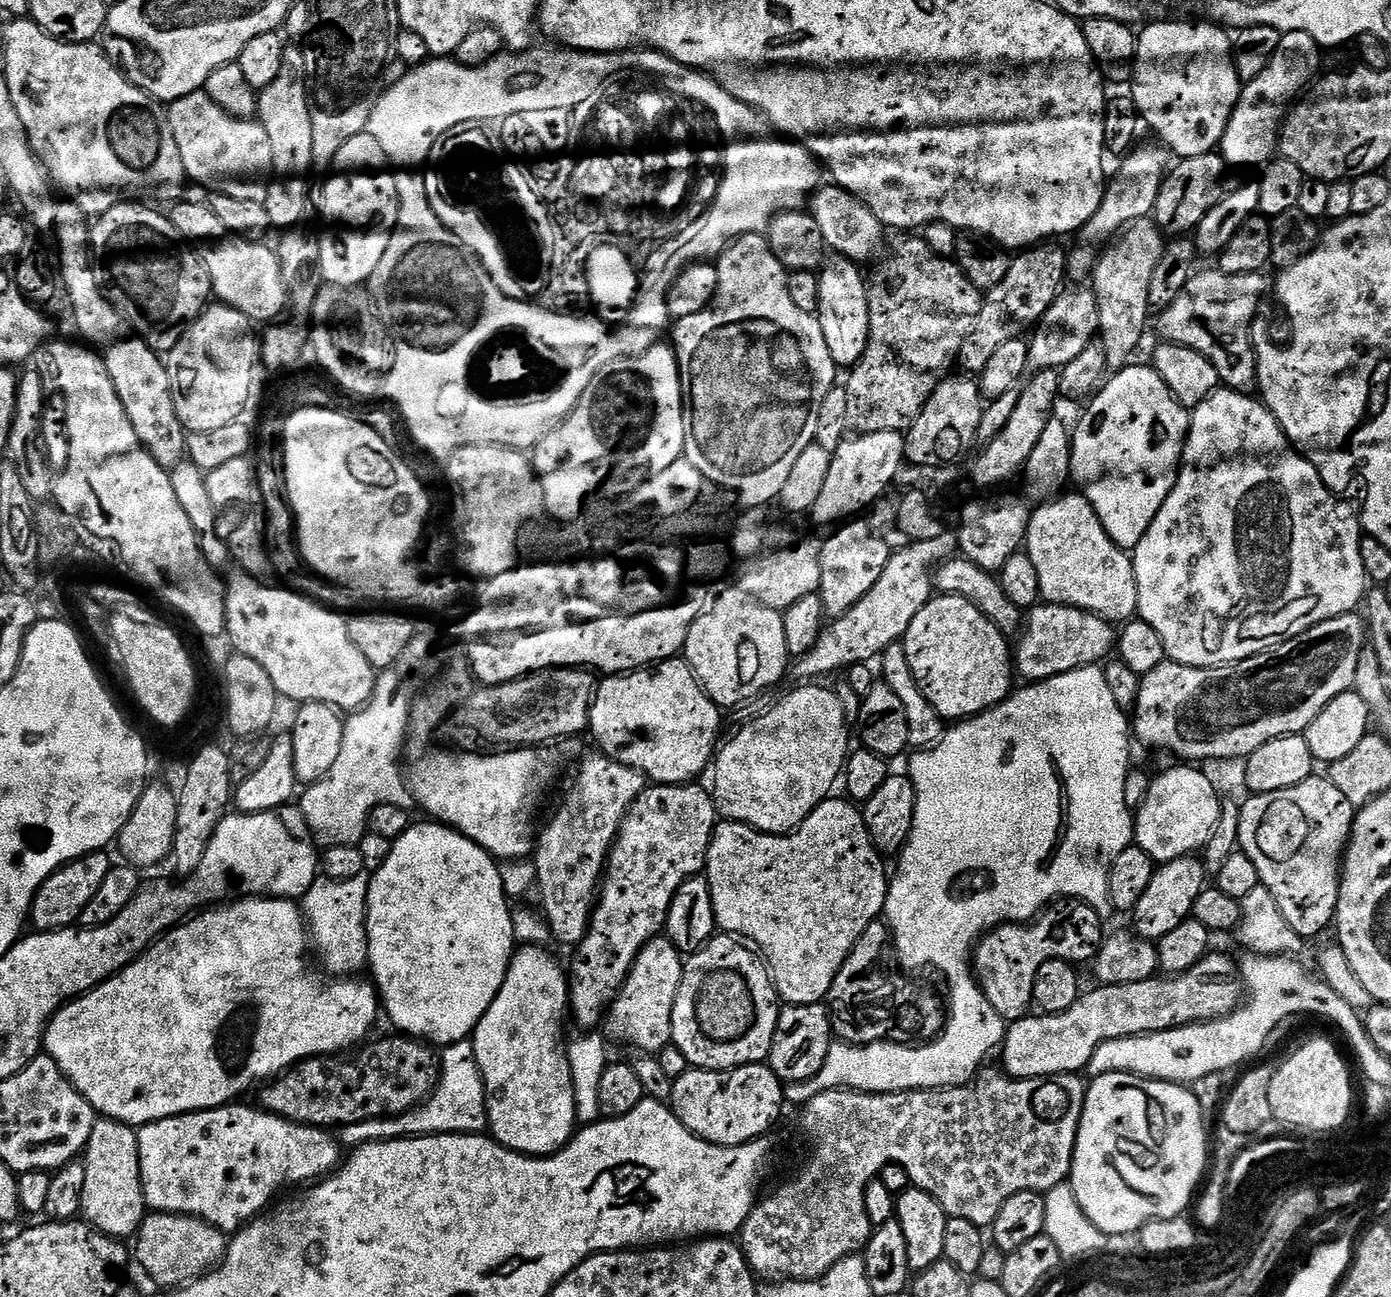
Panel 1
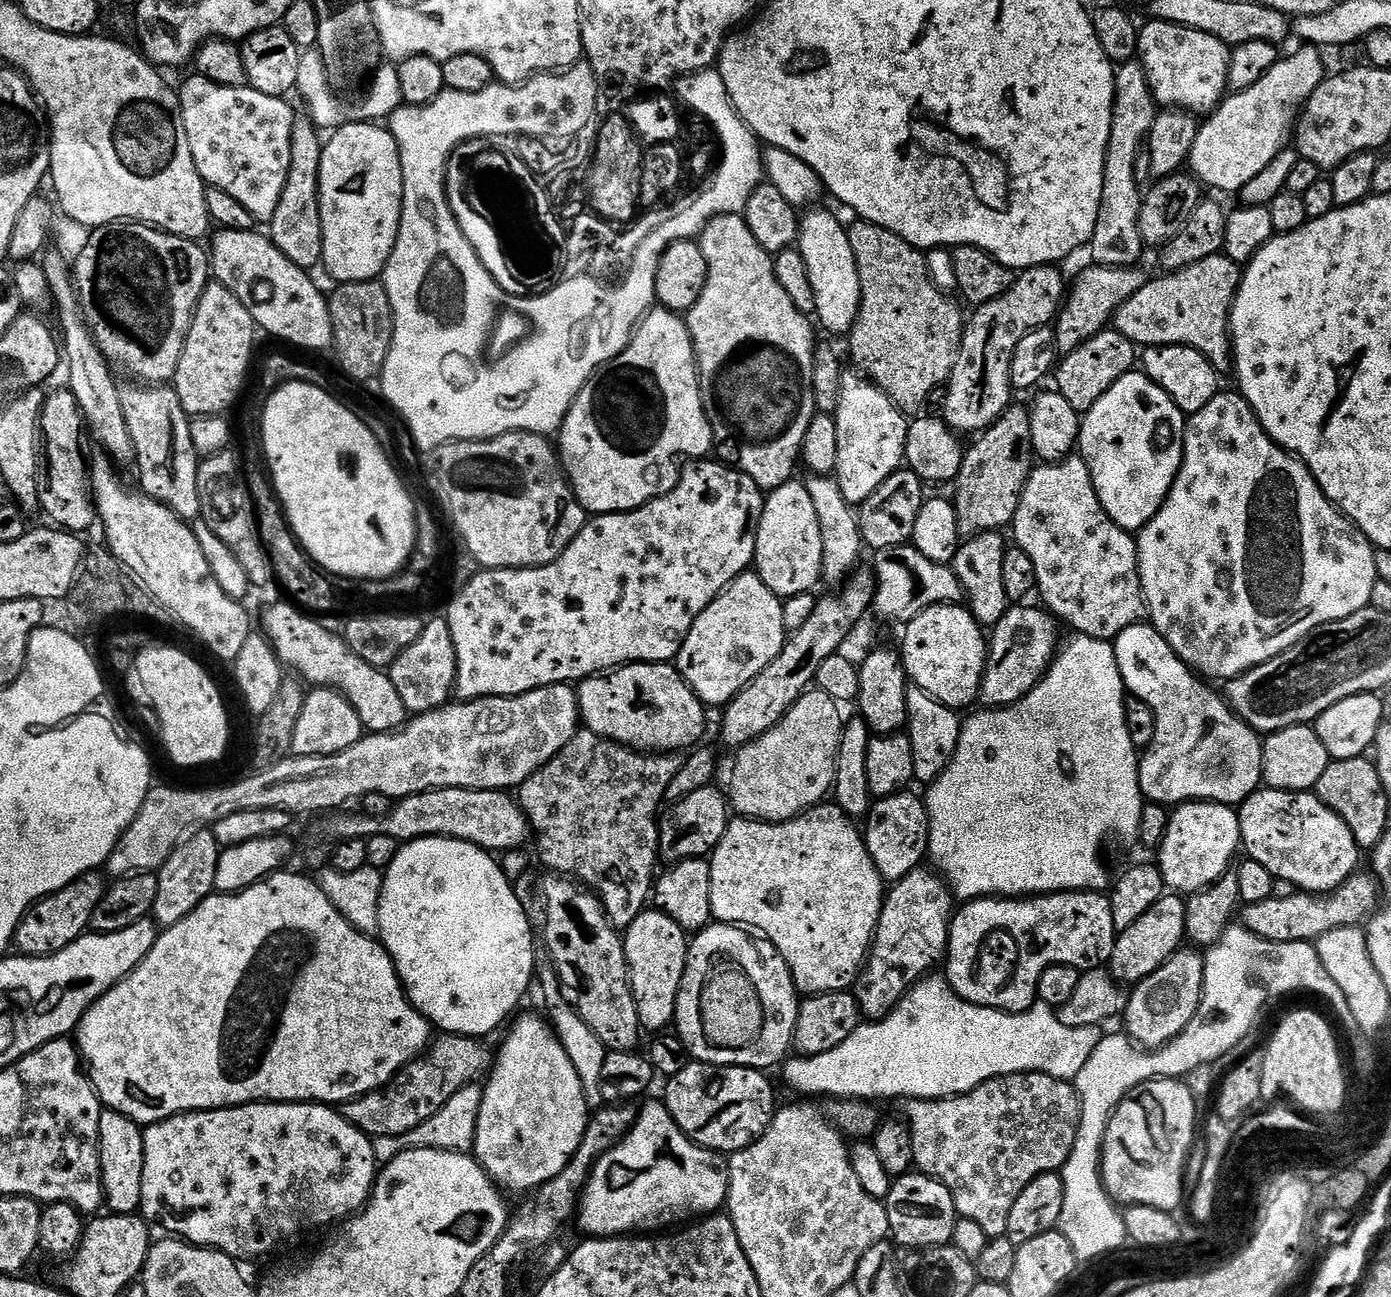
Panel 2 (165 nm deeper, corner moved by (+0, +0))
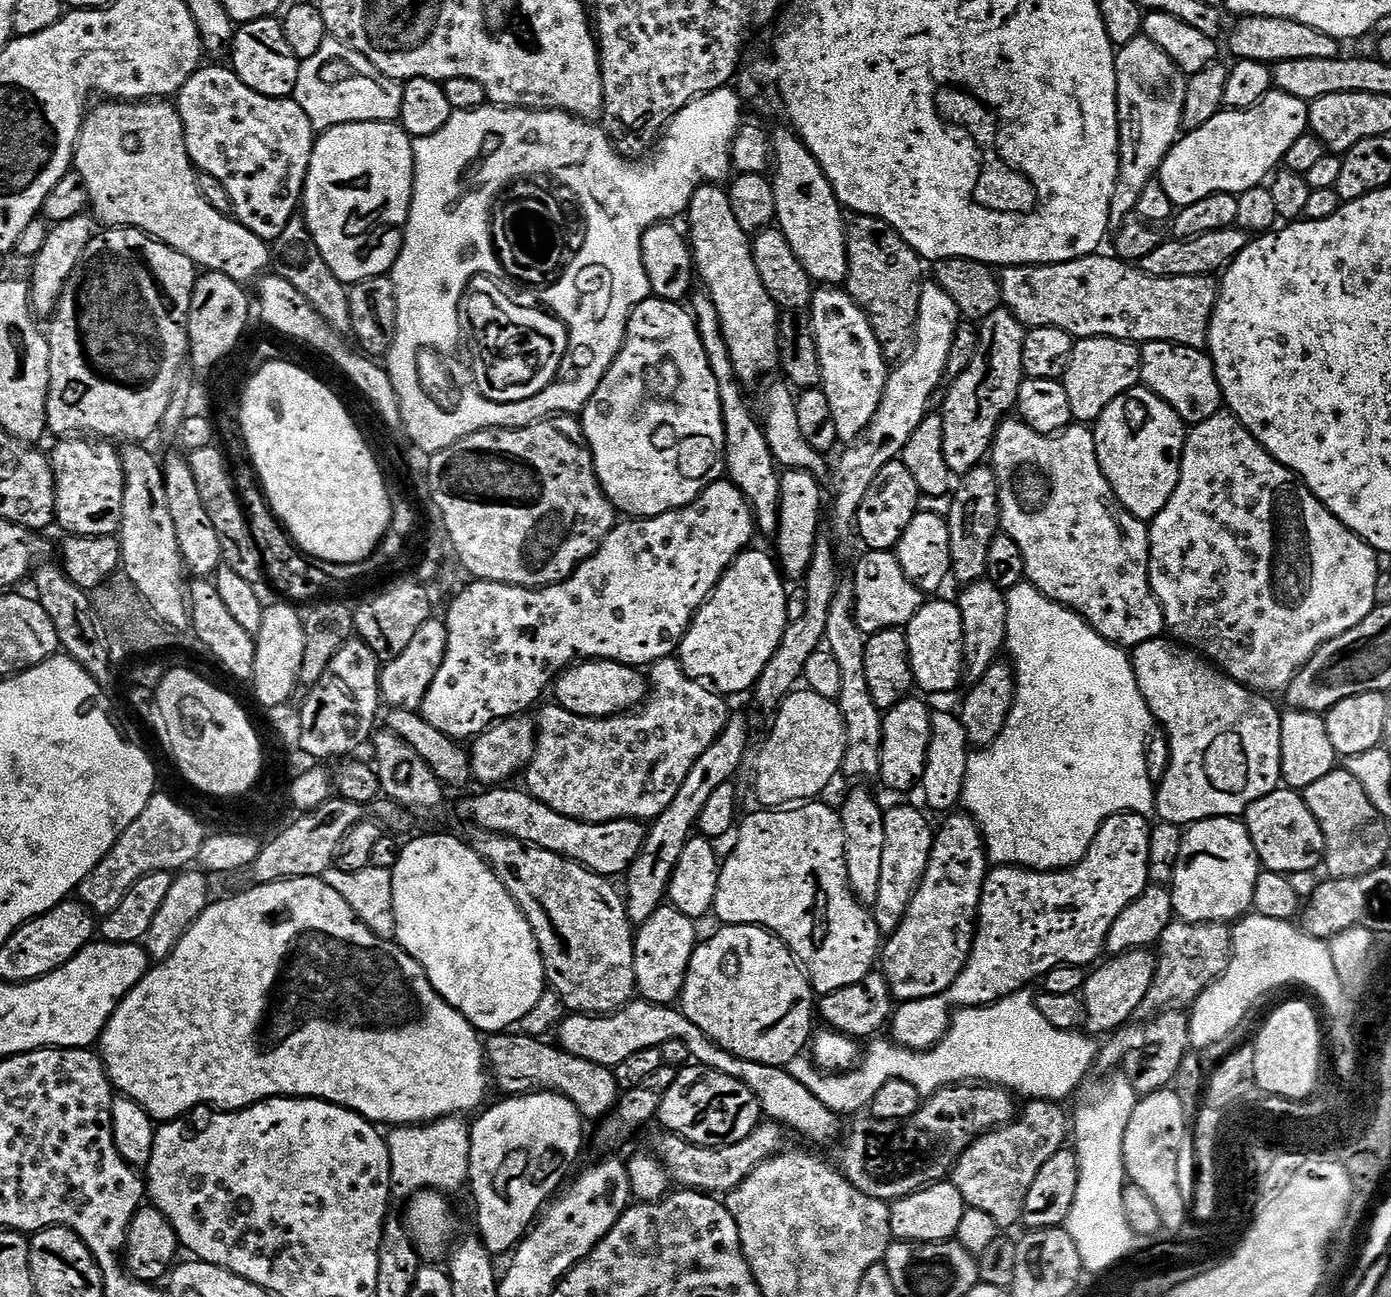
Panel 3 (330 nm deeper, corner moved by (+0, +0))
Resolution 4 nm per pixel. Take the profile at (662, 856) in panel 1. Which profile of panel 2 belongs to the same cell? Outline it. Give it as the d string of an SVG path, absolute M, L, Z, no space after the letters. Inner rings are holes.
M716 786L694 791L684 800L679 800L663 809L658 820L660 830L660 855L664 862L695 860L707 857L718 846L722 834L730 823L730 804Z

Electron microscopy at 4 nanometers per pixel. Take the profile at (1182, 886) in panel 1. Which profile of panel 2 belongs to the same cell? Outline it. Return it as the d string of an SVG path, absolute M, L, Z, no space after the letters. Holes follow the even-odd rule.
M1166 894L1134 926L1118 933L1114 942L1112 957L1107 962L1107 969L1115 980L1125 986L1141 984L1162 962L1166 962L1177 952L1186 940L1186 900L1180 894Z

